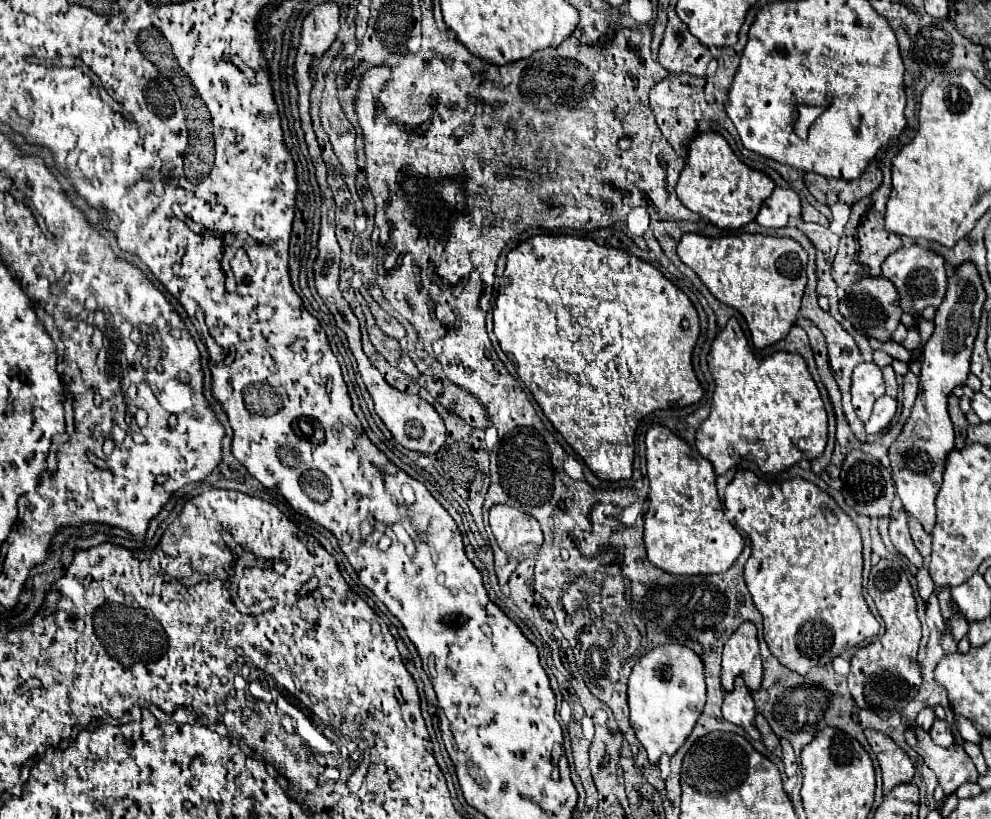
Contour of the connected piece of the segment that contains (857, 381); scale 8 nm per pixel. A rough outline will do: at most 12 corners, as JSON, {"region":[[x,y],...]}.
{"region":[[855,366],[851,398],[855,414],[867,422],[873,404],[885,394],[881,368]]}

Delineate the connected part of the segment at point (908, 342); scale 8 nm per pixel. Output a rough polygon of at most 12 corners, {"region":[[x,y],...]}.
{"region":[[909,326],[902,344],[907,350],[921,345],[917,326]]}

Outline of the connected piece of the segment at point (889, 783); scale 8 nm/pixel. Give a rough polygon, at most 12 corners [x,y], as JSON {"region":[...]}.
{"region":[[865,730],[885,794],[911,782],[915,768],[889,736]]}

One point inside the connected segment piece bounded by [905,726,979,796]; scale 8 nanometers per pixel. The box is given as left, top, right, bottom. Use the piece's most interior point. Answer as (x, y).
(952, 766)

